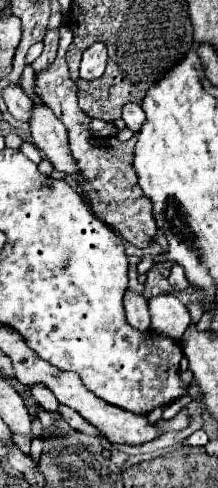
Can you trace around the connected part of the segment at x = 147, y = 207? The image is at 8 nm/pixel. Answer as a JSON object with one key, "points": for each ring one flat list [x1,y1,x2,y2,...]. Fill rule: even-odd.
{"points":[[67,26,59,28,59,52,51,66,35,74,35,92,41,96,41,100,55,112,55,116,67,126,69,132,69,148,77,162,77,170,81,172,81,192,91,204,93,212,107,222,115,232,119,232,121,238,131,242,137,248,147,248,157,234,157,224,153,218,153,204,151,200,141,192,137,184,137,174,133,170,133,150,135,140,133,136,127,142,119,142,117,138,99,138,89,130,91,118,79,108,77,104,77,82,71,80,69,68,65,62,65,52,73,40,73,34]]}

